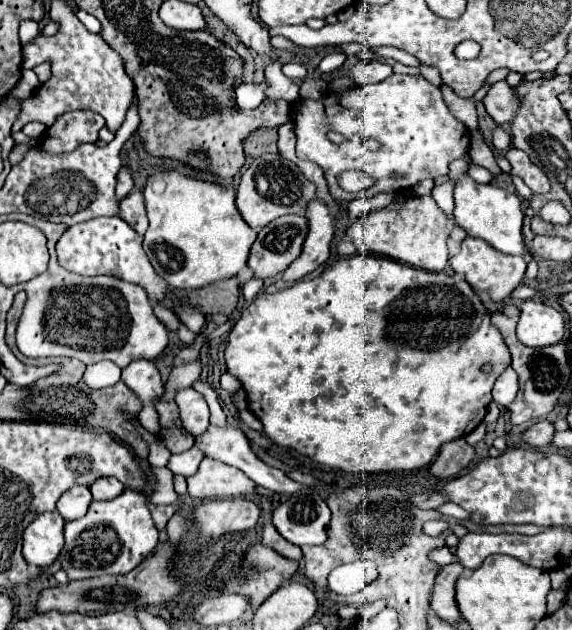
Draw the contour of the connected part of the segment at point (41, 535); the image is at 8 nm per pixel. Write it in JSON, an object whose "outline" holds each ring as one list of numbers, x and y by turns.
{"outline":[[57,512,39,514,23,534,23,556,31,566,51,566,63,550,65,520]]}

